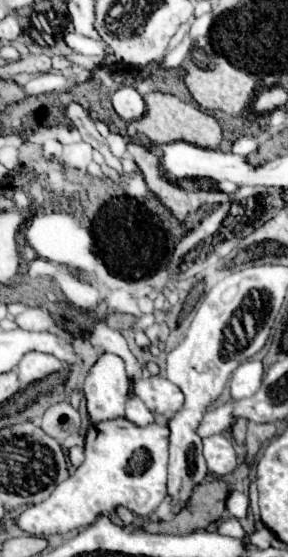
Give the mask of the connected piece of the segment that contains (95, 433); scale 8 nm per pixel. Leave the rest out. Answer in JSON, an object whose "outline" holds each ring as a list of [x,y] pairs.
{"outline":[[[127,418],[93,424],[85,438],[85,462],[69,480],[61,482],[45,502],[27,506],[27,510],[19,514],[17,524],[33,536],[47,538],[91,526],[101,514],[109,514],[119,506],[129,508],[137,516],[149,516],[167,496],[167,464],[167,424],[153,422],[149,426],[137,426]]]}

